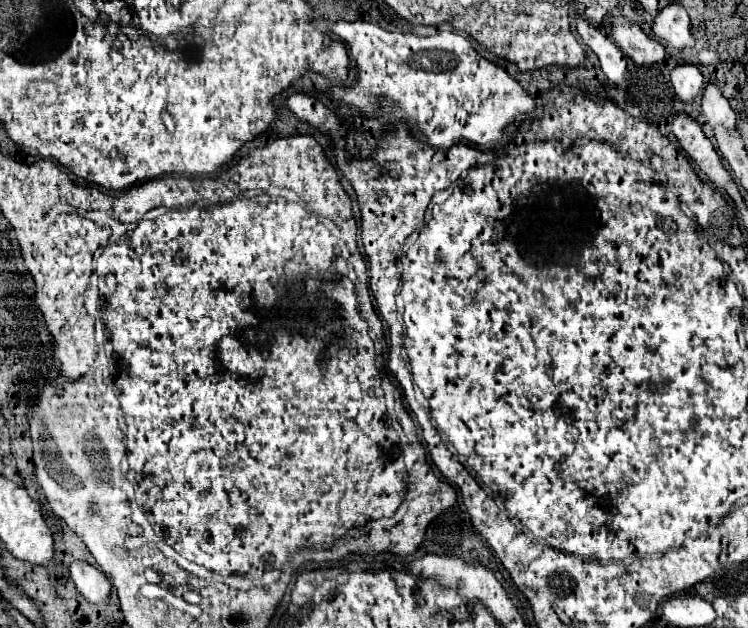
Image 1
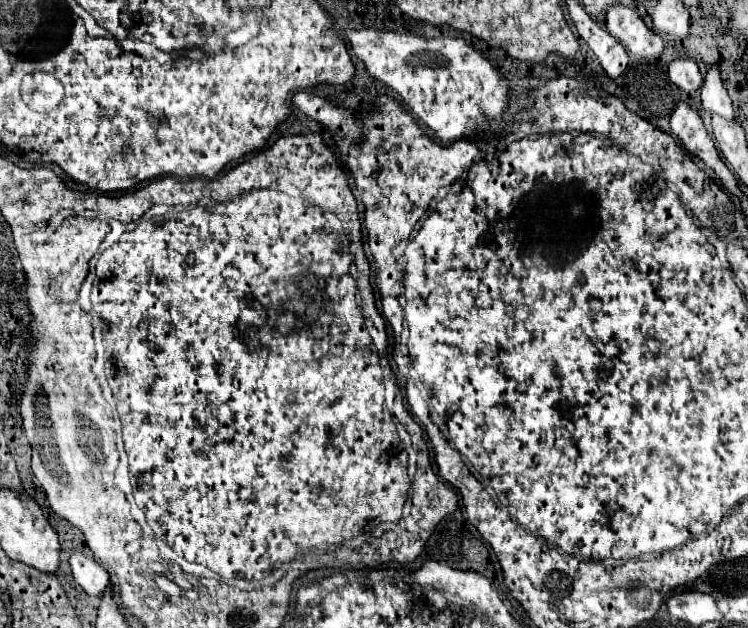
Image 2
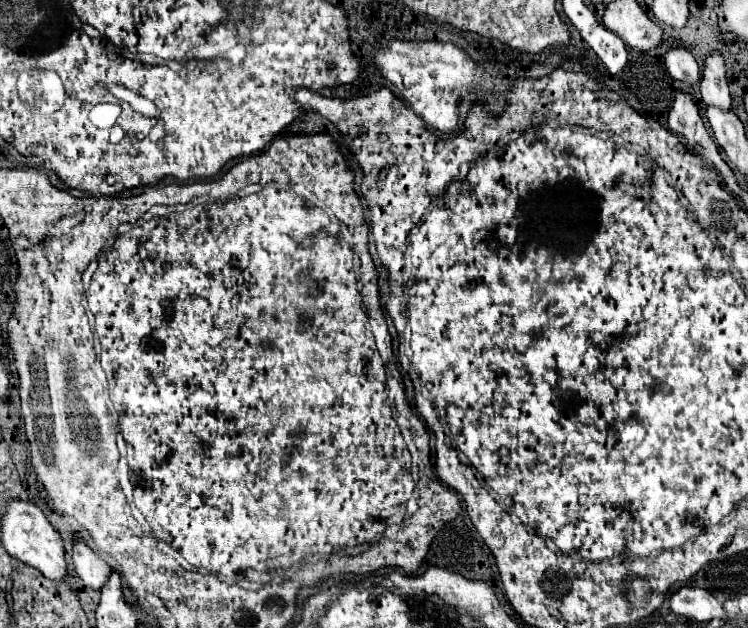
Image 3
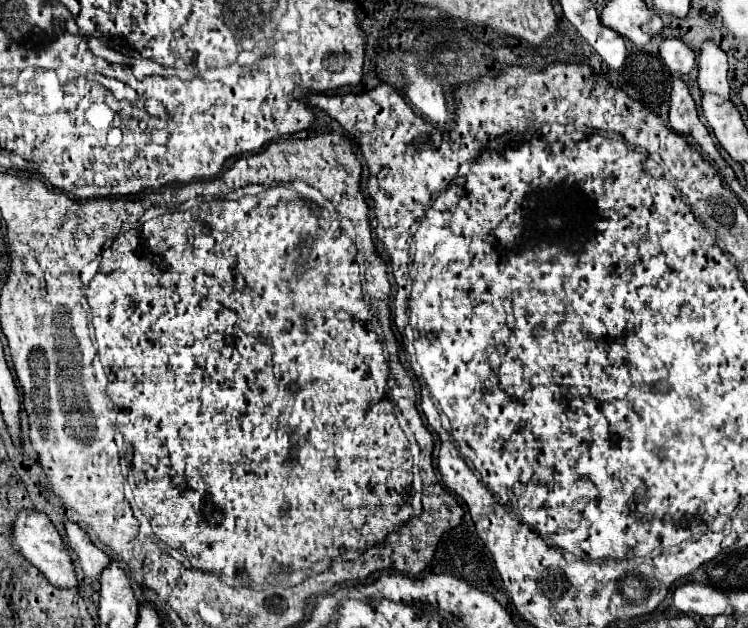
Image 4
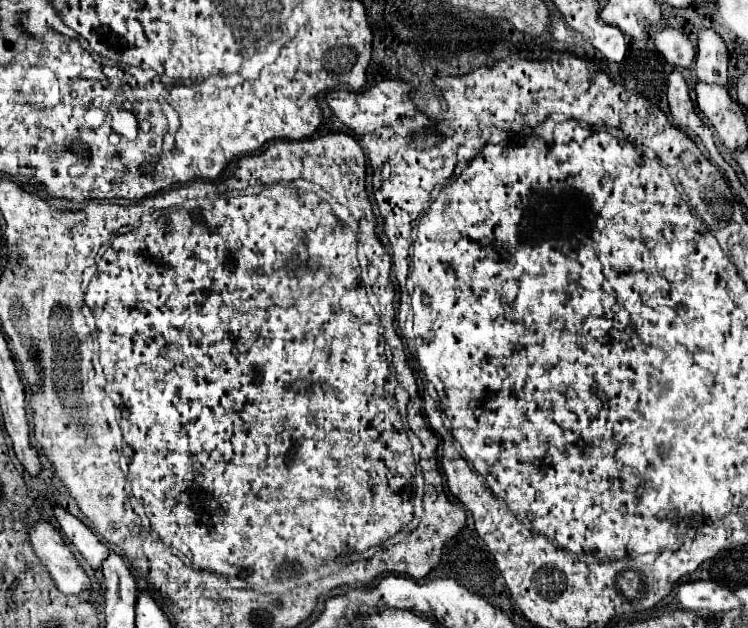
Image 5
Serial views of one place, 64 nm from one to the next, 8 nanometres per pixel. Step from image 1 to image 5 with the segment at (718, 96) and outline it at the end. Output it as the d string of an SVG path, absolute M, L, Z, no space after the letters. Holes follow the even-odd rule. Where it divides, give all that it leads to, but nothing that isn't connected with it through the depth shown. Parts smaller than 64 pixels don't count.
M702 28L696 50L696 76L708 84L726 84L730 52L722 36L712 28Z

